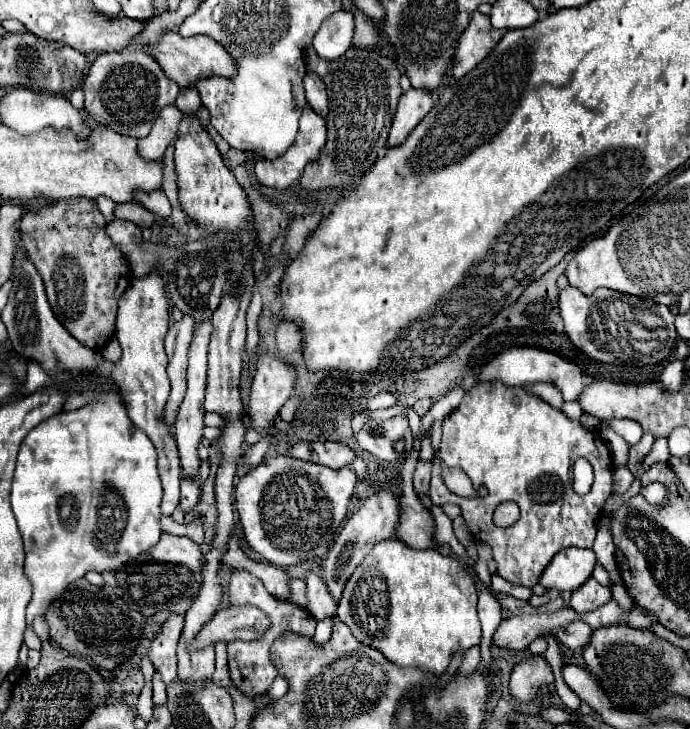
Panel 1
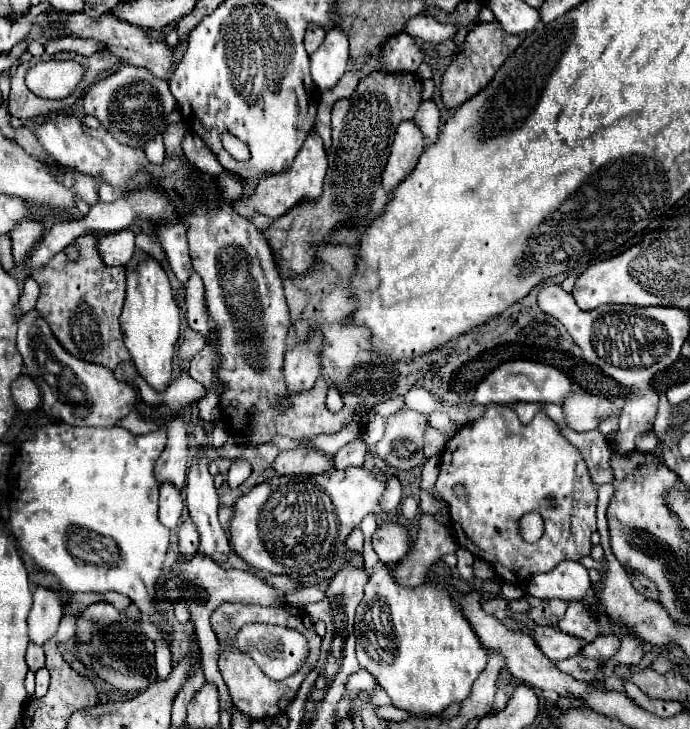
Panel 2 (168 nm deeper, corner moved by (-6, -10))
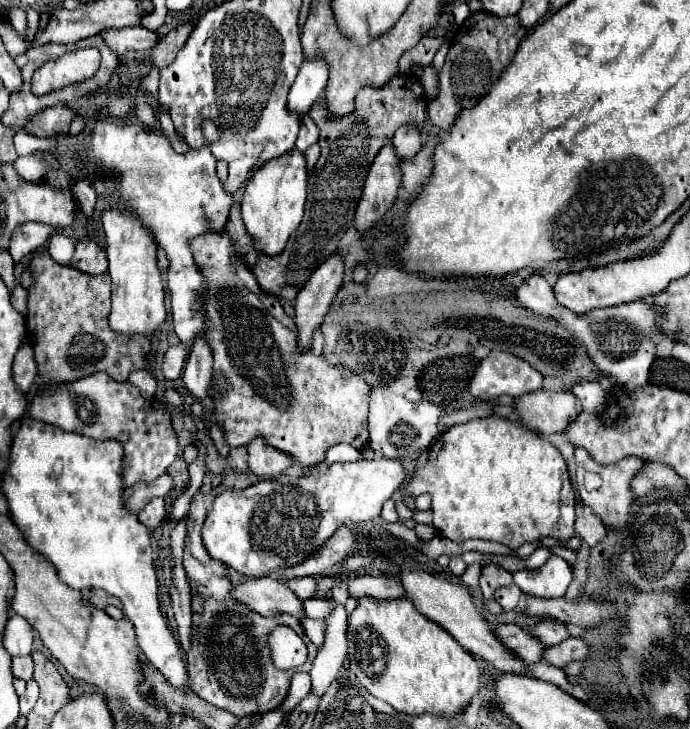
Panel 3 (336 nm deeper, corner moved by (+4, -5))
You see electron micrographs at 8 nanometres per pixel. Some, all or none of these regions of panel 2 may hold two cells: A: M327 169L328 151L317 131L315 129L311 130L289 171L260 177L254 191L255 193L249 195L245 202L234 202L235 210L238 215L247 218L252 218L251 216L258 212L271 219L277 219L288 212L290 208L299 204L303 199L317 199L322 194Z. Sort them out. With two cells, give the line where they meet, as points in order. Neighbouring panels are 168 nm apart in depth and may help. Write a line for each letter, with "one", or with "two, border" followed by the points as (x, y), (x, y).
A: one

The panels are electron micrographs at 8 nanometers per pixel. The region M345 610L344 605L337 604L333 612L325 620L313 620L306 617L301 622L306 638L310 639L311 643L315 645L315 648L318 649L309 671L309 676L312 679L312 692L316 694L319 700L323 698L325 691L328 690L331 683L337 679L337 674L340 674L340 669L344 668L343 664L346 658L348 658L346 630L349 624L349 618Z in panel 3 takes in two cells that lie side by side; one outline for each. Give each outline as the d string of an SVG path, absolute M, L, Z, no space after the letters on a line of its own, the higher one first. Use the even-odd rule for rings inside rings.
M337 604L333 612L325 618L325 640L309 671L312 692L319 700L323 698L331 683L337 679L337 674L340 674L340 669L344 668L343 664L348 658L346 630L349 618L345 610L344 605Z
M306 617L301 622L301 625L305 630L306 638L310 639L315 648L321 649L326 635L326 623L324 623L324 620L313 620Z

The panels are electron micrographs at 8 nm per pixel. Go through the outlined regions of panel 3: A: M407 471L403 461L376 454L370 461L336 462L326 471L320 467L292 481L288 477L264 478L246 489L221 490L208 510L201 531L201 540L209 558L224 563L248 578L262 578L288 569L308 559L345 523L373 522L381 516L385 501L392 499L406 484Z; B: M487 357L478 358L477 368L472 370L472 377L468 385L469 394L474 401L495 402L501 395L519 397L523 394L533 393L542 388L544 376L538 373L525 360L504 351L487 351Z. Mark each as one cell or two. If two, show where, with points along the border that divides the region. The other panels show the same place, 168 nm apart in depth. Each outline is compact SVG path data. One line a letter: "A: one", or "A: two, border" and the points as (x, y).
A: one
B: one

